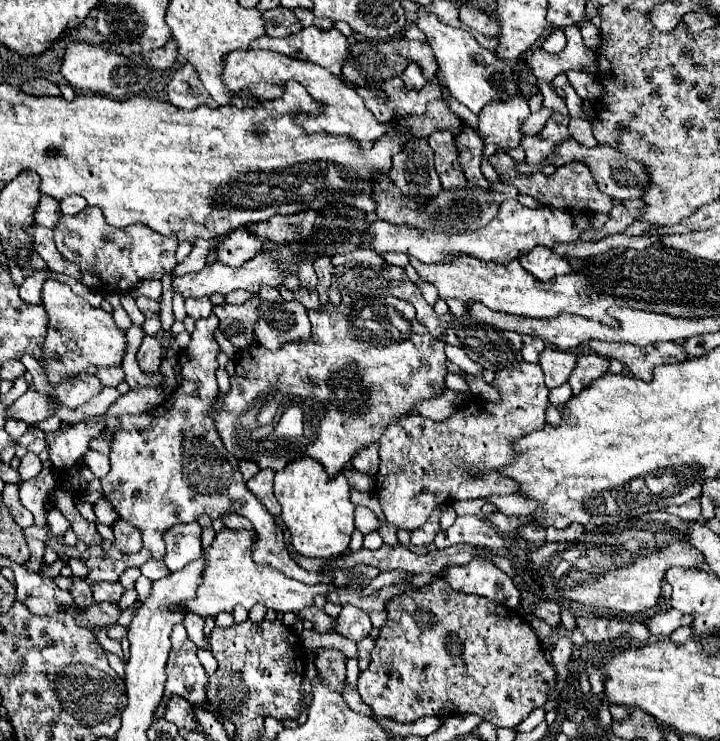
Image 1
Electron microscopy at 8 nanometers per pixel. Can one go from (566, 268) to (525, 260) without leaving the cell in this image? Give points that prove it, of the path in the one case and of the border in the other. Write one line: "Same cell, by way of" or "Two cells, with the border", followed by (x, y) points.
Same cell, by way of (549, 265), (526, 264)

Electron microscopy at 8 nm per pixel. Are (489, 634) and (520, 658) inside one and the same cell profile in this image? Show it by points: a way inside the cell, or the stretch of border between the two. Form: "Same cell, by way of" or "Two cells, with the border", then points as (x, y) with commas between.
Same cell, by way of (506, 641)

